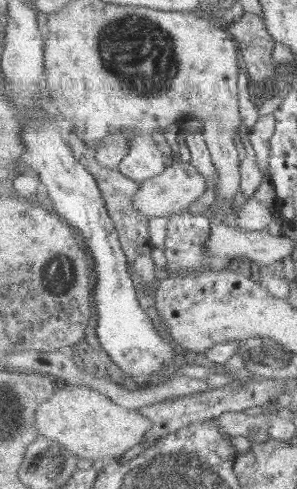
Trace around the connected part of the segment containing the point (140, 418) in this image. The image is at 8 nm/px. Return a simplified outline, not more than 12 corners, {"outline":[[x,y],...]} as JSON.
{"outline":[[90,387],[39,407],[39,433],[98,465],[153,421]]}

